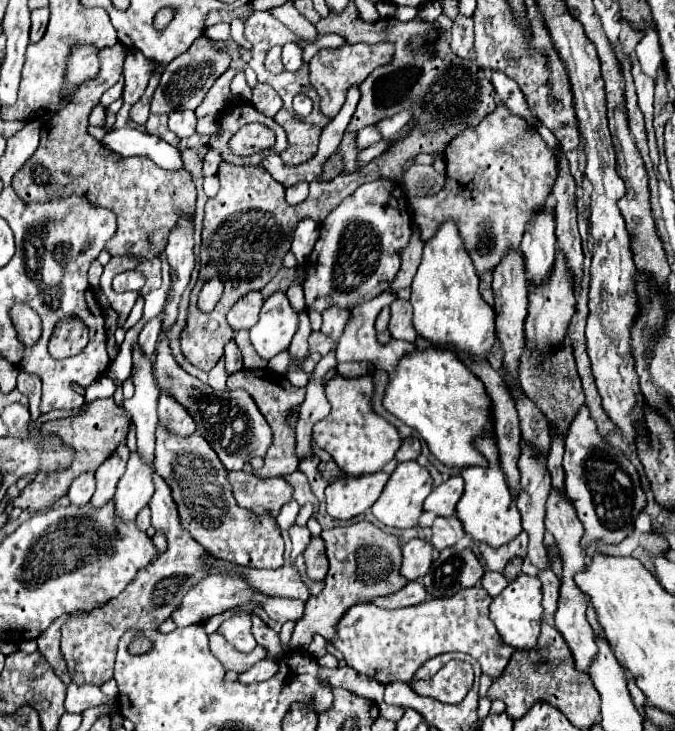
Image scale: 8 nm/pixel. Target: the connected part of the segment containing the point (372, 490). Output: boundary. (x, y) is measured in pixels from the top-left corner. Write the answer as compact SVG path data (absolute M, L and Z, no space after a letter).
M385 472L365 474L349 480L335 480L325 490L327 514L337 520L351 520L373 506L389 476Z

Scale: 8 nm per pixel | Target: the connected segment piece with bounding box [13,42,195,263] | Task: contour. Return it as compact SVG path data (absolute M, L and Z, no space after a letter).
M119 42L111 48L99 50L99 78L83 82L73 100L45 122L35 154L13 176L13 190L27 202L45 202L77 194L85 196L95 206L113 210L117 214L117 232L105 249L112 257L132 255L141 263L147 256L157 256L159 250L165 248L167 236L183 212L195 212L195 184L185 170L163 170L145 156L123 158L101 148L101 144L87 134L87 114L99 104L103 92L121 78L125 56L127 48Z

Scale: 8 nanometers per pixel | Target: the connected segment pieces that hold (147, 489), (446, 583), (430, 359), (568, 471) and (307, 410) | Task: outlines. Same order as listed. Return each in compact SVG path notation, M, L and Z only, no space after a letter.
M137 450L131 452L127 470L115 492L115 512L125 522L131 522L137 512L149 504L153 496L153 468L141 460Z
M445 548L435 554L429 572L421 578L421 584L431 598L449 598L459 588L475 586L481 576L483 564L469 548Z
M429 348L407 354L399 362L397 376L389 380L383 406L403 424L417 430L431 454L445 466L487 466L485 456L475 448L475 440L493 432L489 396L483 382L453 352Z
M587 406L579 408L579 412L569 424L565 436L563 470L565 470L565 492L573 502L577 516L585 528L581 540L583 546L587 546L591 540L603 540L609 544L621 542L631 532L631 526L639 512L645 508L645 494L635 466L621 450L613 448L599 434Z
M335 356L333 358L323 358L315 372L311 374L311 380L307 384L307 396L305 396L305 402L299 410L299 422L297 422L297 456L305 456L305 454L311 454L311 448L309 448L309 442L311 442L311 428L315 422L319 422L321 418L325 418L329 414L329 402L325 398L325 392L323 392L323 384L321 384L321 378L337 366L337 360Z

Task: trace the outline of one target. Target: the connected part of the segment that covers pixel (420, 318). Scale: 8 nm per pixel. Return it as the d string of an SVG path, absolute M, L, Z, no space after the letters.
M453 220L443 222L435 236L425 242L409 302L413 306L415 330L433 344L455 344L481 360L495 344L495 310L479 294L479 278Z

